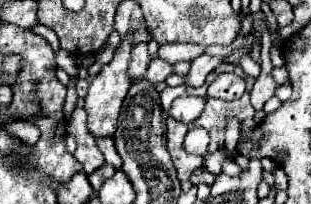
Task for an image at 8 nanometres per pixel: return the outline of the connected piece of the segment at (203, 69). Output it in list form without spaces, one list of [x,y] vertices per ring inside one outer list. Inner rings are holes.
[[[201,55],[197,57],[193,63],[191,63],[191,69],[187,73],[187,79],[185,79],[185,85],[203,85],[205,77],[217,67],[223,63],[223,57],[211,57],[211,55]]]

